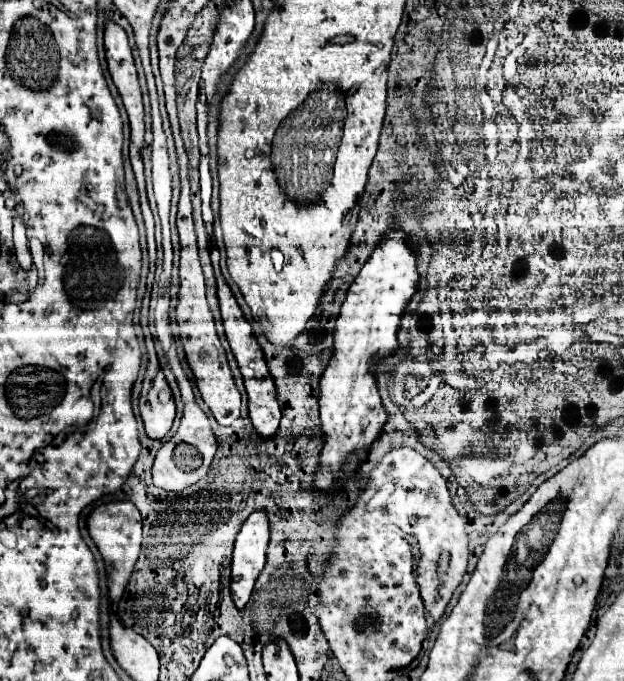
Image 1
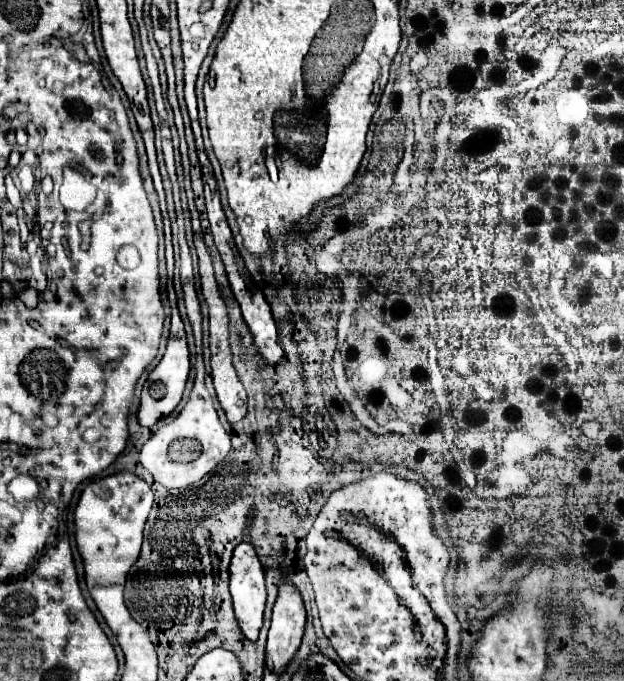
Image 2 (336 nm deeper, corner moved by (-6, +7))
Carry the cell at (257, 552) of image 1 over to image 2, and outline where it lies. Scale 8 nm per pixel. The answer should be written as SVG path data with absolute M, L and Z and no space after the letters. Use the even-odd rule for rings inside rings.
M247 542L239 544L233 550L233 558L231 558L231 566L229 566L229 576L231 576L231 596L233 596L233 610L235 610L235 618L239 622L239 628L243 632L243 636L251 642L257 640L261 624L263 624L263 610L265 610L265 572L263 566L255 554L255 548Z

